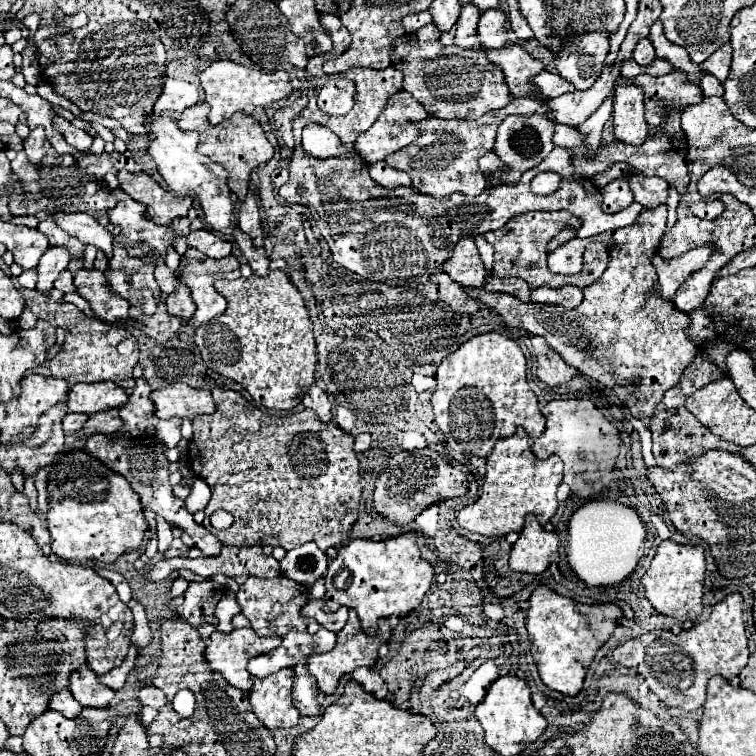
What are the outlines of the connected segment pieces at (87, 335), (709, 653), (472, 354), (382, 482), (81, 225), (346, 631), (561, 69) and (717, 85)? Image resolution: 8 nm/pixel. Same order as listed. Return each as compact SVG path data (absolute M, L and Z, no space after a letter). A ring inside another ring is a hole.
M59 304L55 312L55 324L63 328L65 342L61 352L51 360L51 376L67 380L67 386L73 388L79 382L105 382L113 380L121 388L133 388L133 368L139 358L137 340L121 326L105 326L97 318L87 318L73 304Z
M731 594L725 600L721 600L719 604L713 606L711 618L689 628L683 630L681 634L673 634L667 630L655 630L649 634L643 634L639 638L627 640L625 644L617 646L611 652L611 658L627 668L633 668L639 676L645 678L649 690L653 694L659 696L661 702L665 702L667 706L677 706L685 712L693 712L697 708L701 708L705 704L705 688L711 676L723 676L725 680L733 680L745 666L747 666L747 658L749 658L749 648L747 648L747 636L745 636L745 626L741 620L741 612L743 612L743 598L741 594Z
M499 332L481 334L481 336L473 336L471 340L467 340L457 352L449 354L449 356L441 362L441 366L437 368L437 376L435 376L435 378L437 378L437 390L435 390L435 394L433 394L433 398L431 398L433 412L435 412L435 420L437 420L437 426L441 428L441 432L445 434L447 444L449 444L455 452L459 452L459 454L465 454L465 456L489 456L491 450L493 450L493 446L495 446L495 442L497 442L499 438L513 436L519 426L523 426L529 436L539 436L539 434L543 434L543 430L545 430L545 416L543 416L541 410L539 410L537 396L531 392L531 388L529 388L529 384L527 384L527 380L525 380L525 356L523 356L521 348L519 348L513 340L509 340L507 336L503 336L503 334L499 334Z
M413 448L411 452L401 452L393 460L387 460L377 474L379 478L375 484L373 508L397 526L405 526L413 522L415 516L419 516L425 508L447 498L465 496L469 490L467 476L461 470L453 468L431 448Z
M55 214L53 220L57 222L57 226L67 230L71 236L79 238L83 244L91 244L97 250L101 250L107 256L107 260L113 258L115 236L95 218L89 218L87 214Z
M349 610L349 620L345 624L345 628L341 632L337 632L337 646L335 650L331 650L329 654L313 654L313 658L309 658L307 662L307 670L315 676L317 680L317 686L323 694L335 694L337 686L339 686L339 680L345 676L345 674L351 674L355 668L361 668L361 666L367 666L371 668L377 660L377 650L383 644L387 644L391 638L391 626L389 626L389 620L383 618L379 622L379 634L377 636L367 636L361 626L359 626L359 616L355 610Z
M589 32L565 42L565 50L555 54L557 72L577 90L589 90L601 76L605 56L609 52L607 34Z
M703 74L701 90L703 90L703 96L723 96L721 82L717 82L717 78L713 78L711 74Z

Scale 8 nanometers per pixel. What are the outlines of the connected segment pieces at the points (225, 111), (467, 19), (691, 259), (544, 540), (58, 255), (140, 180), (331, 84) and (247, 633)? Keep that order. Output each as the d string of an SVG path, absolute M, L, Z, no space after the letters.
M217 60L211 66L207 66L201 76L201 86L205 90L205 102L211 106L209 112L209 122L221 124L223 120L229 120L235 112L241 112L247 104L251 106L267 106L273 102L279 102L287 98L293 88L289 74L285 70L275 70L275 72L259 72L241 64L235 64L231 60Z
M463 6L461 16L455 24L457 32L455 32L455 46L459 48L469 48L469 50L479 50L481 44L477 42L477 18L479 18L479 10L475 10L475 6Z
M699 246L699 250L689 250L681 258L673 258L673 260L665 260L659 254L655 254L653 266L657 268L659 292L663 294L663 298L673 300L677 288L689 278L689 274L705 266L705 260L709 260L711 254L713 248L705 248L705 246Z
M533 514L525 518L519 540L511 548L509 566L513 572L541 574L549 564L559 562L559 538L555 532L543 530Z
M49 248L45 256L39 262L39 282L37 282L37 292L39 294L49 294L53 290L53 280L61 270L65 270L69 264L69 252L65 248Z
M119 170L119 188L127 192L133 200L145 204L145 218L153 220L159 226L169 226L175 218L187 216L193 200L185 196L175 196L169 190L163 190L149 174L131 174Z
M329 78L317 96L317 104L323 112L333 114L333 116L341 116L351 110L353 94L355 94L355 86L351 80Z
M239 628L231 634L213 632L205 648L205 660L211 670L217 670L225 680L245 692L251 690L253 680L247 672L247 660L267 654L281 646L281 638L261 638L251 628Z

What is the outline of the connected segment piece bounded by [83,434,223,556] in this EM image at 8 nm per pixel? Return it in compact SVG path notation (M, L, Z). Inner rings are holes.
M93 434L83 450L87 454L93 454L93 458L97 458L99 462L103 462L109 470L125 476L125 480L131 484L131 488L139 494L139 500L143 504L145 510L151 510L159 516L163 516L167 522L171 522L173 526L179 526L183 528L193 540L195 540L195 546L199 550L203 550L205 556L219 556L221 554L221 540L217 536L213 536L207 528L203 528L201 524L197 524L193 520L193 516L187 512L185 508L185 502L181 498L175 498L173 492L171 492L171 482L169 482L169 462L165 460L163 456L163 446L157 446L157 442L151 442L151 440L145 440L145 438L117 438L117 442L111 440L111 436L105 436L105 434Z

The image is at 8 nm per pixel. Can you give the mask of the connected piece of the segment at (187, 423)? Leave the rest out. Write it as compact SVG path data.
M173 384L163 390L155 390L150 394L159 418L177 416L183 420L183 438L191 438L191 420L193 416L213 414L215 402L207 390L195 390L187 384Z

